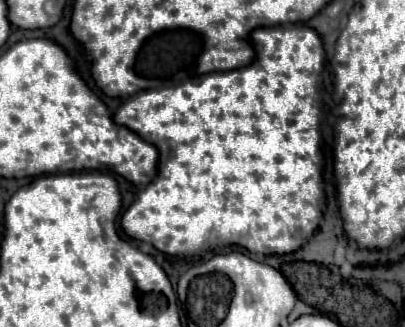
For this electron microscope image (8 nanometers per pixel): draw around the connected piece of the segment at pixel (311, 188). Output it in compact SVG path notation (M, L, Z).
M289 26L289 28L257 28L251 34L251 42L255 48L255 60L249 66L227 70L227 72L211 72L197 80L189 80L179 86L149 90L131 96L117 112L115 122L127 126L137 132L143 140L155 144L159 148L159 174L157 178L137 196L137 200L123 214L121 226L123 230L135 238L153 244L157 250L165 254L195 254L201 250L215 250L221 246L243 246L255 254L289 254L299 250L305 240L319 228L319 220L323 216L323 154L321 154L321 118L323 118L323 64L325 64L325 48L321 36L309 26Z

